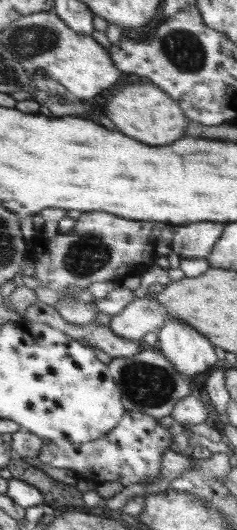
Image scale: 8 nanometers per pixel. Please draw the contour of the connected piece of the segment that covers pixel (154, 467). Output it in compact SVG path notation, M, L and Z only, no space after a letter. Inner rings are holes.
M126 411L121 422L110 433L84 442L81 445L68 441L48 441L42 455L38 457L44 464L55 468L82 471L82 477L94 481L95 485L105 482L120 482L124 487L134 484L144 485L161 479L162 455L171 449L172 435L164 429L154 416L140 411Z

